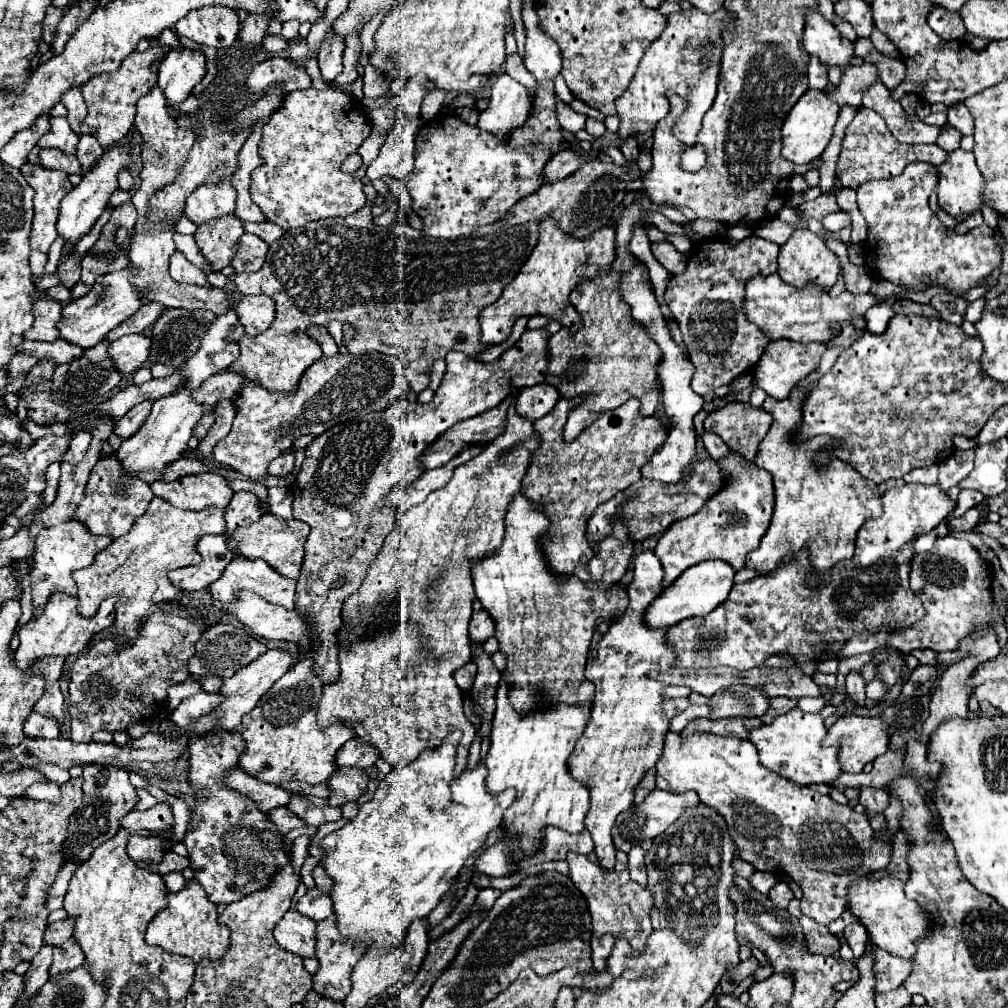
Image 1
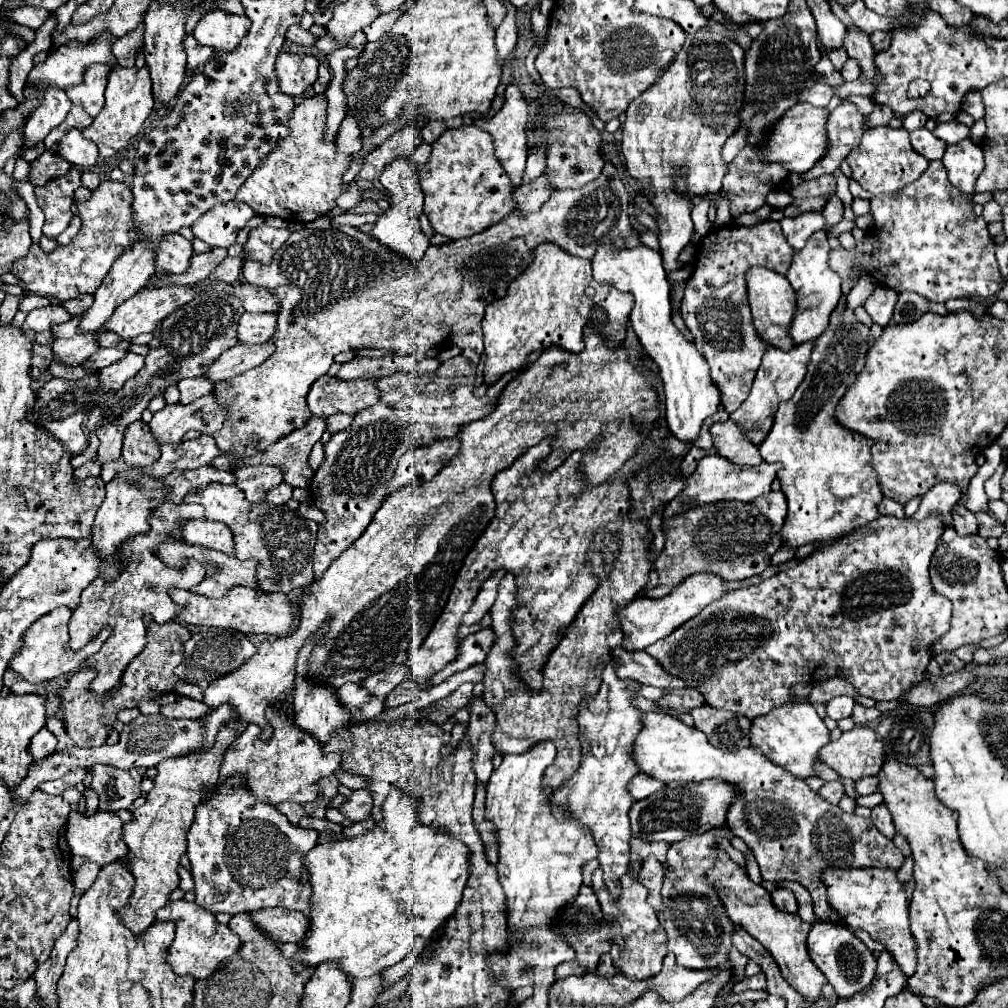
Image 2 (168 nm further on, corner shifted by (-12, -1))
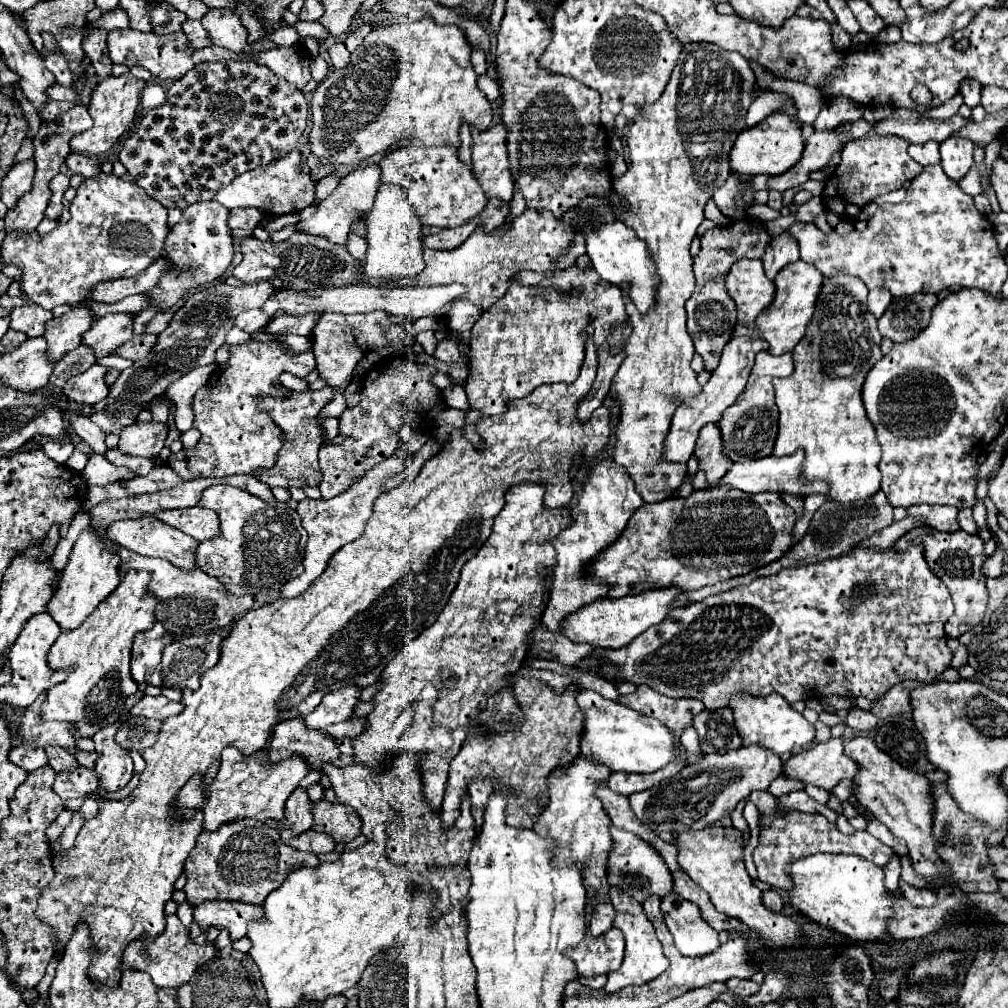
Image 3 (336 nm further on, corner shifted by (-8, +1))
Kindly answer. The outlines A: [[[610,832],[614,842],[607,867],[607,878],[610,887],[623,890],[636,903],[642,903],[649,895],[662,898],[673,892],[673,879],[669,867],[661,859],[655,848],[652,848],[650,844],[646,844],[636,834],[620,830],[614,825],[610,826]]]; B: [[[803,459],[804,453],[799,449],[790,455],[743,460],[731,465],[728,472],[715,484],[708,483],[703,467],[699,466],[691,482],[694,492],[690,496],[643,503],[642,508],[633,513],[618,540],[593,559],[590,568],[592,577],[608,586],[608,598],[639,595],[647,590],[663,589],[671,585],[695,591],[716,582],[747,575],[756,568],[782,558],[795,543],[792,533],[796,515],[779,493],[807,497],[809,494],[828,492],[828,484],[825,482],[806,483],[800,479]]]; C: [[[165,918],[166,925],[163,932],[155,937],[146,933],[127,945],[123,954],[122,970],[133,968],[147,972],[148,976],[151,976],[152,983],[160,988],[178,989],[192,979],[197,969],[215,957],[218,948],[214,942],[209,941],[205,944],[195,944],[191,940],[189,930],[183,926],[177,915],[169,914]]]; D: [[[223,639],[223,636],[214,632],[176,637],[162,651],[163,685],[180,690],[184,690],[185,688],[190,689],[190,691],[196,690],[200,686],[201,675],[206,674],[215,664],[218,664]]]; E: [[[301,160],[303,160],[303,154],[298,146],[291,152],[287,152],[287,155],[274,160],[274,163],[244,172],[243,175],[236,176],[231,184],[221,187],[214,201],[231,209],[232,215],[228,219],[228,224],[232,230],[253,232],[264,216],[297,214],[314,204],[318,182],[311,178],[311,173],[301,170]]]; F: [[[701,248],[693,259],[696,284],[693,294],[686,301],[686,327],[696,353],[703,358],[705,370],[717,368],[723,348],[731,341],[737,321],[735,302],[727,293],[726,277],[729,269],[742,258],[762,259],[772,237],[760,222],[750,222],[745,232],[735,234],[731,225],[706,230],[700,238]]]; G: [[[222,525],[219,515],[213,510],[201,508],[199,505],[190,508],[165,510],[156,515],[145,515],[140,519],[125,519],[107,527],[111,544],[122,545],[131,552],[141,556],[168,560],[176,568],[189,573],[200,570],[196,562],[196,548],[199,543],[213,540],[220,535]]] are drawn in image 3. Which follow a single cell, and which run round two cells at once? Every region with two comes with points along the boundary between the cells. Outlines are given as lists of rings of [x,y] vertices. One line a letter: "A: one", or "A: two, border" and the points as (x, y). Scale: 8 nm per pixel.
A: one
B: two, border (694, 491), (716, 485), (728, 485), (752, 494), (763, 491), (775, 491), (778, 493)
C: one
D: one
E: two, border (231, 211), (235, 207), (254, 207), (263, 216)
F: one
G: two, border (155, 516), (164, 523), (194, 537), (199, 542)

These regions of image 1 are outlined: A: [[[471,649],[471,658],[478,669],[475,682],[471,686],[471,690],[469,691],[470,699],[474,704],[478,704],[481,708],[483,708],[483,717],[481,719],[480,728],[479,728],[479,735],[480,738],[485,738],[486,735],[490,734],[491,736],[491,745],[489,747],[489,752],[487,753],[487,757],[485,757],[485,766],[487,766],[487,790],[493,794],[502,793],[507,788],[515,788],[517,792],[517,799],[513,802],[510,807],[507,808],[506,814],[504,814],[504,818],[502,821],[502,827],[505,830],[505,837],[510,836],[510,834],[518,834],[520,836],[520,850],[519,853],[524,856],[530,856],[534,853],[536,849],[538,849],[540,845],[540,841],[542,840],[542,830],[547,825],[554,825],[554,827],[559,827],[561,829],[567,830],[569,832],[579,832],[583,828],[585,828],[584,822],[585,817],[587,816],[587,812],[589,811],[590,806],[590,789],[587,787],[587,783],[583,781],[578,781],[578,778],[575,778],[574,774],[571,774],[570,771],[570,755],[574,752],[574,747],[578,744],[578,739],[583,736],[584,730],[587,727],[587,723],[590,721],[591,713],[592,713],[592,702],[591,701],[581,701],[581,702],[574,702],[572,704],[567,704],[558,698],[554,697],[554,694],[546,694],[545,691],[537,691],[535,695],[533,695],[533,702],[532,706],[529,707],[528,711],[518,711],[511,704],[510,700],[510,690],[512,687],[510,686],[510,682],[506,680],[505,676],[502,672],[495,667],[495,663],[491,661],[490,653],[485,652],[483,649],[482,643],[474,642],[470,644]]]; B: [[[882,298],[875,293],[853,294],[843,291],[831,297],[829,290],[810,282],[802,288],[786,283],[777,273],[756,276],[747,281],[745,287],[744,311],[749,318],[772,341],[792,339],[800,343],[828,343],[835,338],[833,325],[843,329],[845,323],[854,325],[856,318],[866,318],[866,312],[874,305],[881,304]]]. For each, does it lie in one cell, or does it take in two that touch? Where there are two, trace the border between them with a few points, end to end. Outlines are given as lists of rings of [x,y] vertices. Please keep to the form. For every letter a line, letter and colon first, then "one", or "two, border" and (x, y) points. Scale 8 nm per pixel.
A: two, border (503, 675), (499, 679), (495, 690), (495, 708), (492, 714), (490, 733)
B: one

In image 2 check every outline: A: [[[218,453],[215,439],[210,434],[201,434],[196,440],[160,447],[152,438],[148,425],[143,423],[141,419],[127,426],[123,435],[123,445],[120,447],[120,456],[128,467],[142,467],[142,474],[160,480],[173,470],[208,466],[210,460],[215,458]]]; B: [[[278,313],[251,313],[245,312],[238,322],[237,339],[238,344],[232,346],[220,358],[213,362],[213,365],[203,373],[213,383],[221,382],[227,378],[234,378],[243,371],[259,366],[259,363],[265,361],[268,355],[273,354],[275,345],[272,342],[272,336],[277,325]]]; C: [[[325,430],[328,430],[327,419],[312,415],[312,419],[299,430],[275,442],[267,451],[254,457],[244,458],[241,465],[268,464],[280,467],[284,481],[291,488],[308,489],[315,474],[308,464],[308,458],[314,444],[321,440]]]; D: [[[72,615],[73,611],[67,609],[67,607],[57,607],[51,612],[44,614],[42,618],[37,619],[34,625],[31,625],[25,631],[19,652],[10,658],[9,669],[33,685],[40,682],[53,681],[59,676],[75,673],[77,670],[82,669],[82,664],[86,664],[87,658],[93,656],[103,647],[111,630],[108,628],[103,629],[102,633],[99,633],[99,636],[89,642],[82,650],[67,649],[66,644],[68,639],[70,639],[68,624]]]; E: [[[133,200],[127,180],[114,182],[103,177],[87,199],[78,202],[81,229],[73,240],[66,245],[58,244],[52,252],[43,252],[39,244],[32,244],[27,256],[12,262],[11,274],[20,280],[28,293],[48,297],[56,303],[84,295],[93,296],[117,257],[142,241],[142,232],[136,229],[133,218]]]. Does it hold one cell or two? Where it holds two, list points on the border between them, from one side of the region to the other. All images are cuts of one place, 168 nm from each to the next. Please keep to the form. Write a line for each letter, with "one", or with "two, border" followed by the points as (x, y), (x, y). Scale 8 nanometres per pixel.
A: two, border (160, 447), (158, 459), (142, 467)
B: two, border (271, 341), (256, 344), (238, 343)
C: one
D: one
E: one

